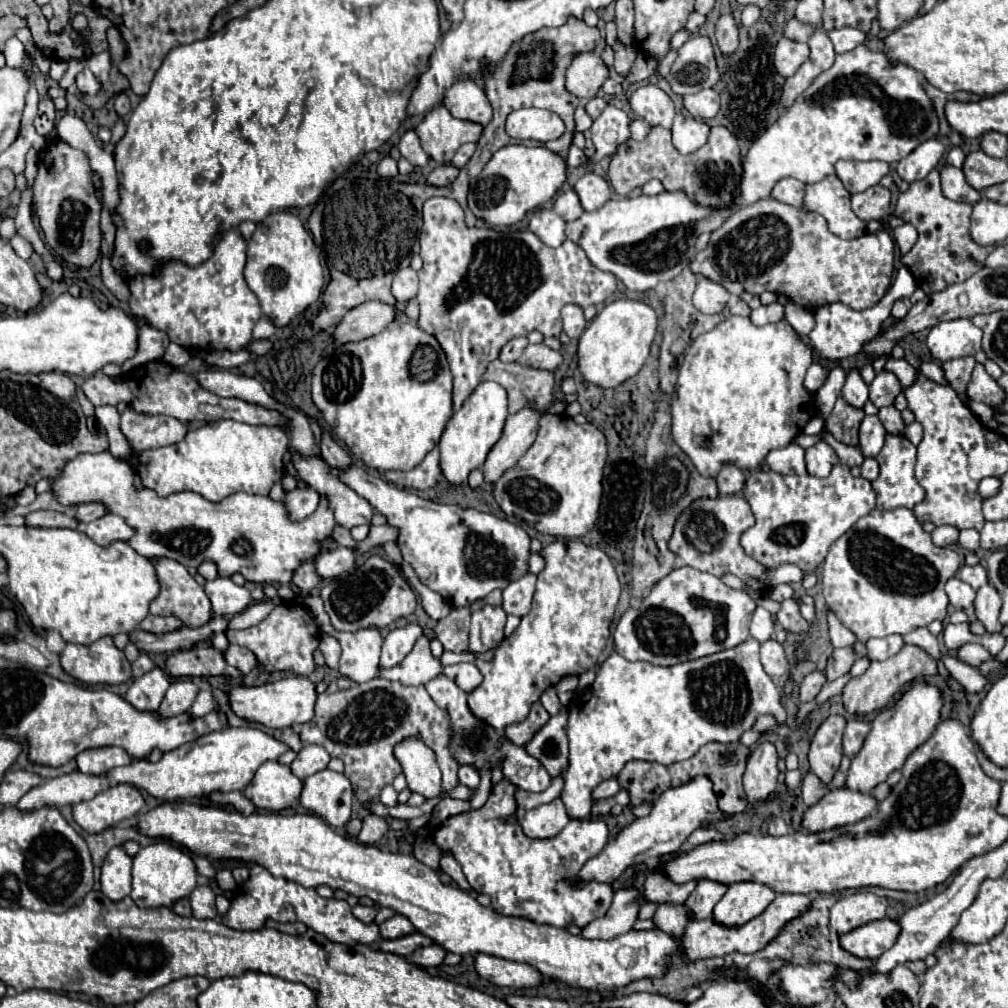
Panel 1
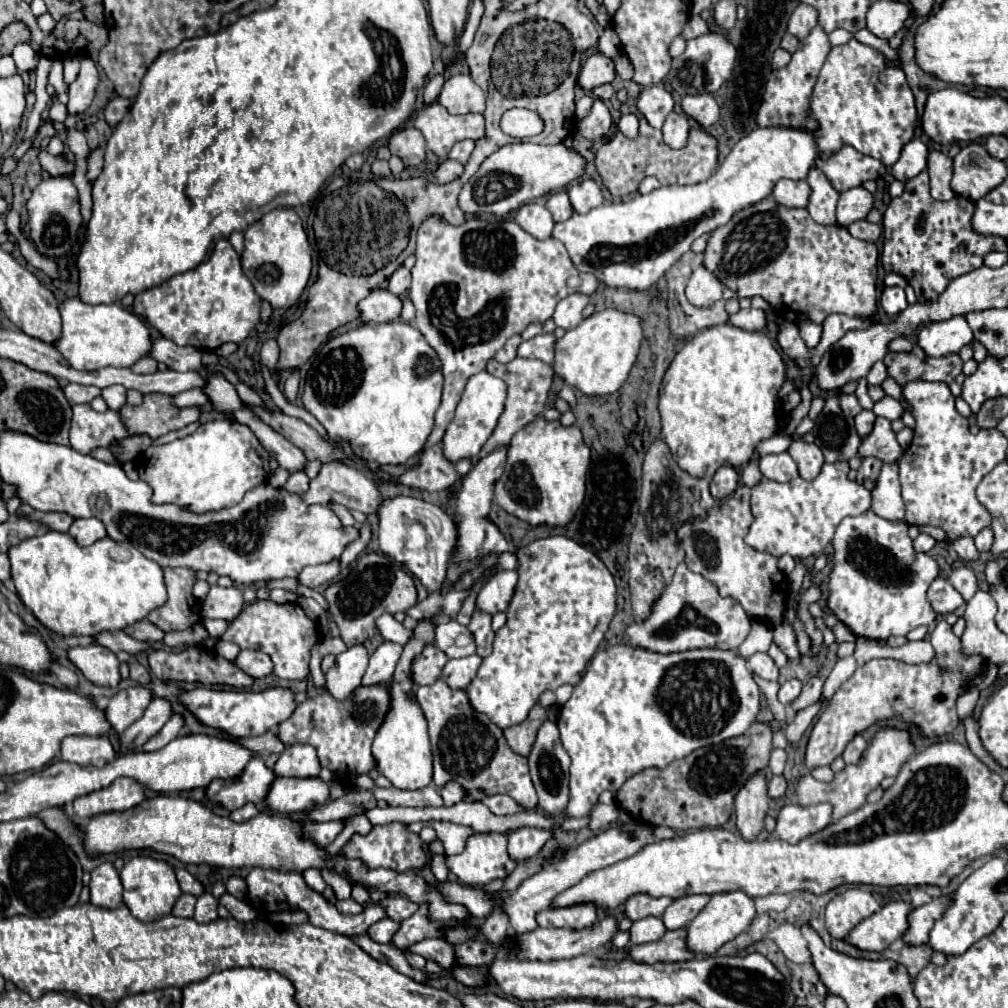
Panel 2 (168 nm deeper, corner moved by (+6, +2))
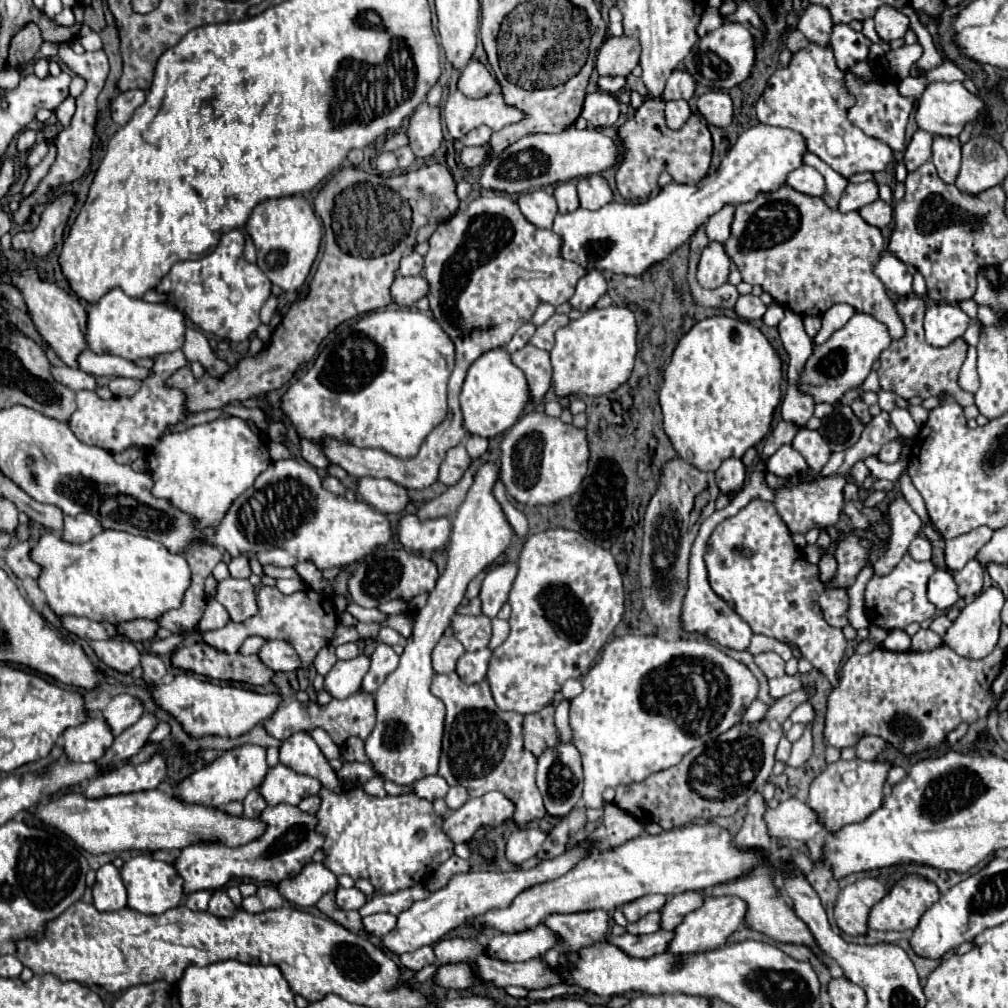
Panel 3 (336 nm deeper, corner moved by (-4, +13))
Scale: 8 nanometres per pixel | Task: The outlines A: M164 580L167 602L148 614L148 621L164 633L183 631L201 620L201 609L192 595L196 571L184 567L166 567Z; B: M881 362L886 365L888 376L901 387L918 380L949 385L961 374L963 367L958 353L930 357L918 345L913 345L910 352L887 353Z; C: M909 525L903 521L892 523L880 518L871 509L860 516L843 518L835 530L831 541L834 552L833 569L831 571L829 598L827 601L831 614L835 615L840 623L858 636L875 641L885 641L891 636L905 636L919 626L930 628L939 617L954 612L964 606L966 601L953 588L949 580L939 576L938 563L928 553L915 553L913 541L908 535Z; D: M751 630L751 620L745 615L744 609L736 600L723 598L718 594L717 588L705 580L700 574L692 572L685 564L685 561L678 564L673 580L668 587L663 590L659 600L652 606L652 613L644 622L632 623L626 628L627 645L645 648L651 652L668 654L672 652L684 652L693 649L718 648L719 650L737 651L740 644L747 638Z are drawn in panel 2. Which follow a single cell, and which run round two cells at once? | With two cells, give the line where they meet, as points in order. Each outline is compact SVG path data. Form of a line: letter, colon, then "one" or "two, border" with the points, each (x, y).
A: one
B: one
C: two, border (938, 576), (929, 584), (926, 590), (927, 602), (938, 617)
D: one

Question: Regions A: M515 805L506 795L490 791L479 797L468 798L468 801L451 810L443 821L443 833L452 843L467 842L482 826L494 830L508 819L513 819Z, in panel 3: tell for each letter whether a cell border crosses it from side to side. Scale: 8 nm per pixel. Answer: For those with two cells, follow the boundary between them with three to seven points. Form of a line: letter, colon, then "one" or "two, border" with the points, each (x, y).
A: one

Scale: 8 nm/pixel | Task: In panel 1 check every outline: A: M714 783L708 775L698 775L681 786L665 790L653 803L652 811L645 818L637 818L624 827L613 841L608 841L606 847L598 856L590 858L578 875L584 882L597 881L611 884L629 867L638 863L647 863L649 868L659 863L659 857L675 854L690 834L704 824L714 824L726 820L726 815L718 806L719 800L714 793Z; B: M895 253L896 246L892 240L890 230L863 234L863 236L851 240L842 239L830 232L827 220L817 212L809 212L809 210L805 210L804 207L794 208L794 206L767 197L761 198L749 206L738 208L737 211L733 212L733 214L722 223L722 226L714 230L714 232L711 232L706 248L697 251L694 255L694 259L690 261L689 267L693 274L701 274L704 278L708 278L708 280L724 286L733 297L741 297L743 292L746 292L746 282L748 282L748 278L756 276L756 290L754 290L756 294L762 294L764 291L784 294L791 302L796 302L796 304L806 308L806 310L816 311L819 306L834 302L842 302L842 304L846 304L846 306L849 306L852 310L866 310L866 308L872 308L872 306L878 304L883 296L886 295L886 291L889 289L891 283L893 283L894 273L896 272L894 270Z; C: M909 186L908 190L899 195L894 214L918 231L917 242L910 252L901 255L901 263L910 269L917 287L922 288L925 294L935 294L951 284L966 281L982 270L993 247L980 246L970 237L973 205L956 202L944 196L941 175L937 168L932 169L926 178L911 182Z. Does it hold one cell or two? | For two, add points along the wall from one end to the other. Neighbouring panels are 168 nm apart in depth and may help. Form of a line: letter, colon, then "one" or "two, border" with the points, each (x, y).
A: one
B: one
C: one

